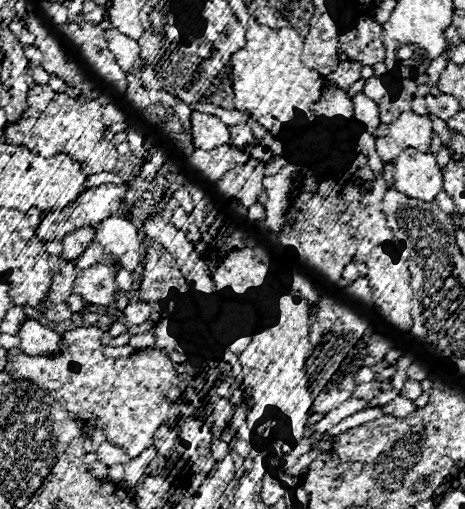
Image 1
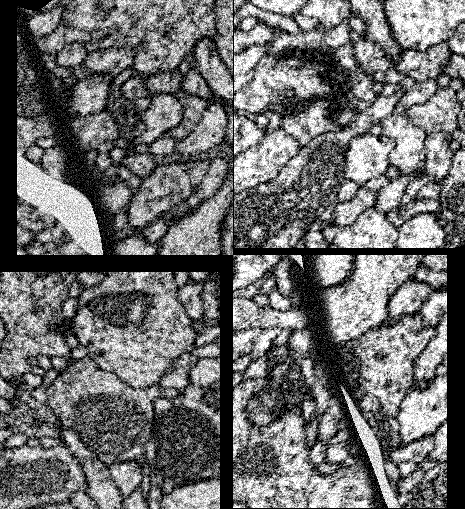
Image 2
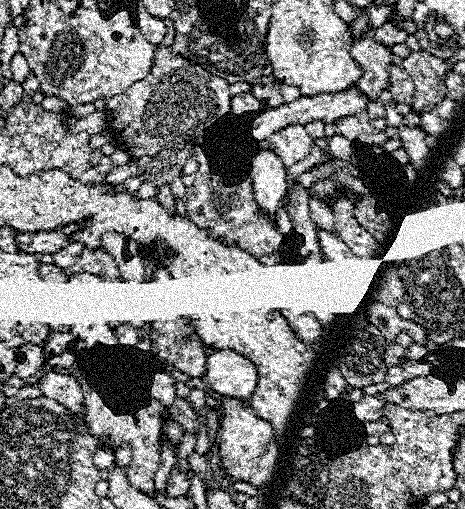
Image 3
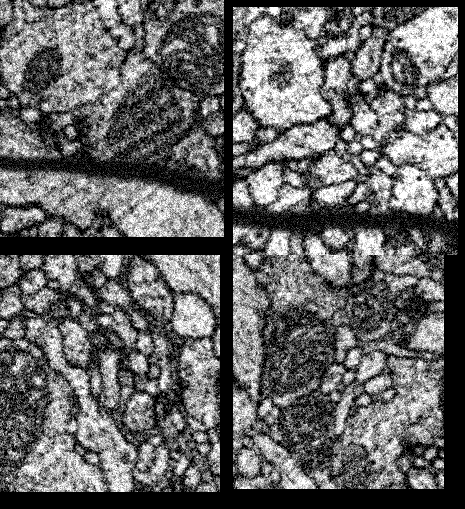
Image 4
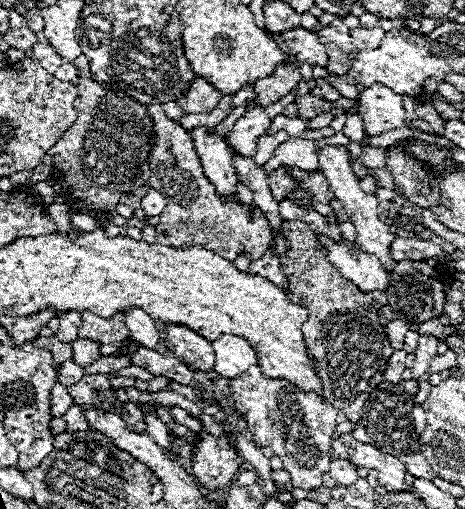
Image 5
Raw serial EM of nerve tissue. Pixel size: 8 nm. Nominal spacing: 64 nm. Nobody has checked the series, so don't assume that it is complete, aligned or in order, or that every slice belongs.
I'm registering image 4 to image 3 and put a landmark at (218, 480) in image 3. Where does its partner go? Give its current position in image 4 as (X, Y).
(180, 415)

